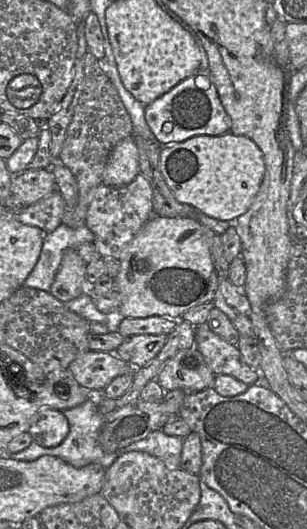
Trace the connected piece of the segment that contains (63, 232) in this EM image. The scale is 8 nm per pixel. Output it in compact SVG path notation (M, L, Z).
M61 224L52 232L45 233L39 259L24 286L49 292L65 251L77 249L87 242L94 242L94 234L85 225L71 228Z

